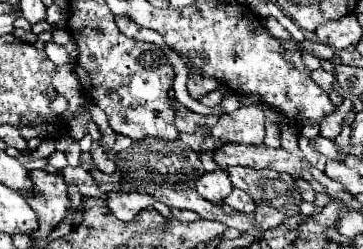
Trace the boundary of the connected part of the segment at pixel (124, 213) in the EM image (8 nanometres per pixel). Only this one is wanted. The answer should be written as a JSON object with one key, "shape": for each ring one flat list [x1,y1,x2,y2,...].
{"shape":[[132,191,132,193,110,193,110,197,108,197,108,209,120,221,132,221,136,217,136,213,144,207,153,207,167,219,173,218,168,206,154,199,152,195,142,195,142,193]]}

